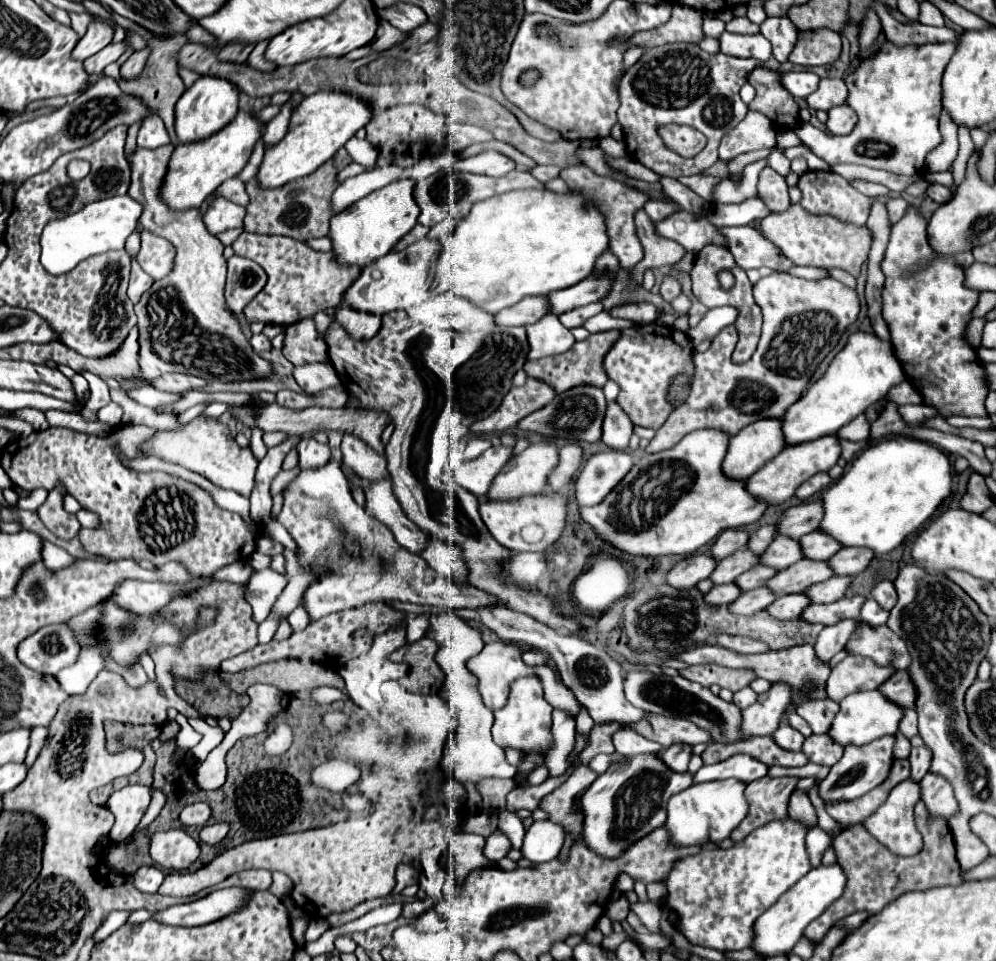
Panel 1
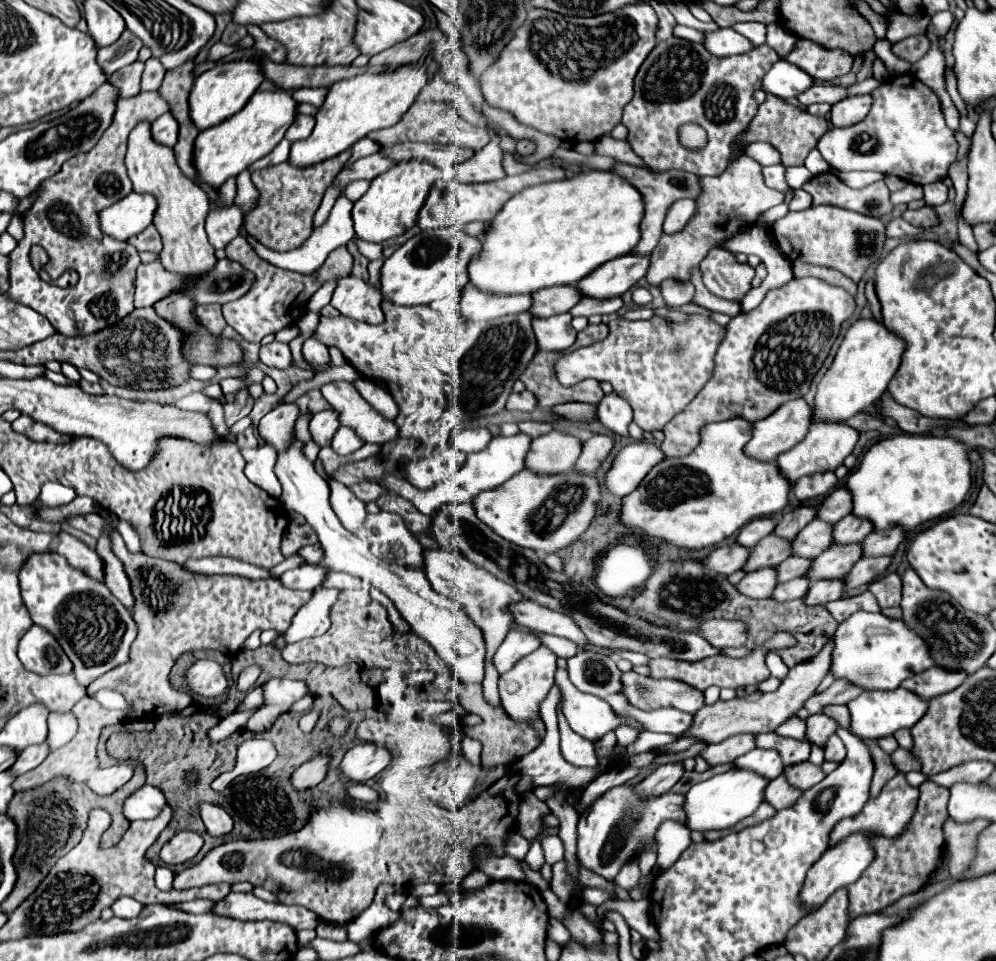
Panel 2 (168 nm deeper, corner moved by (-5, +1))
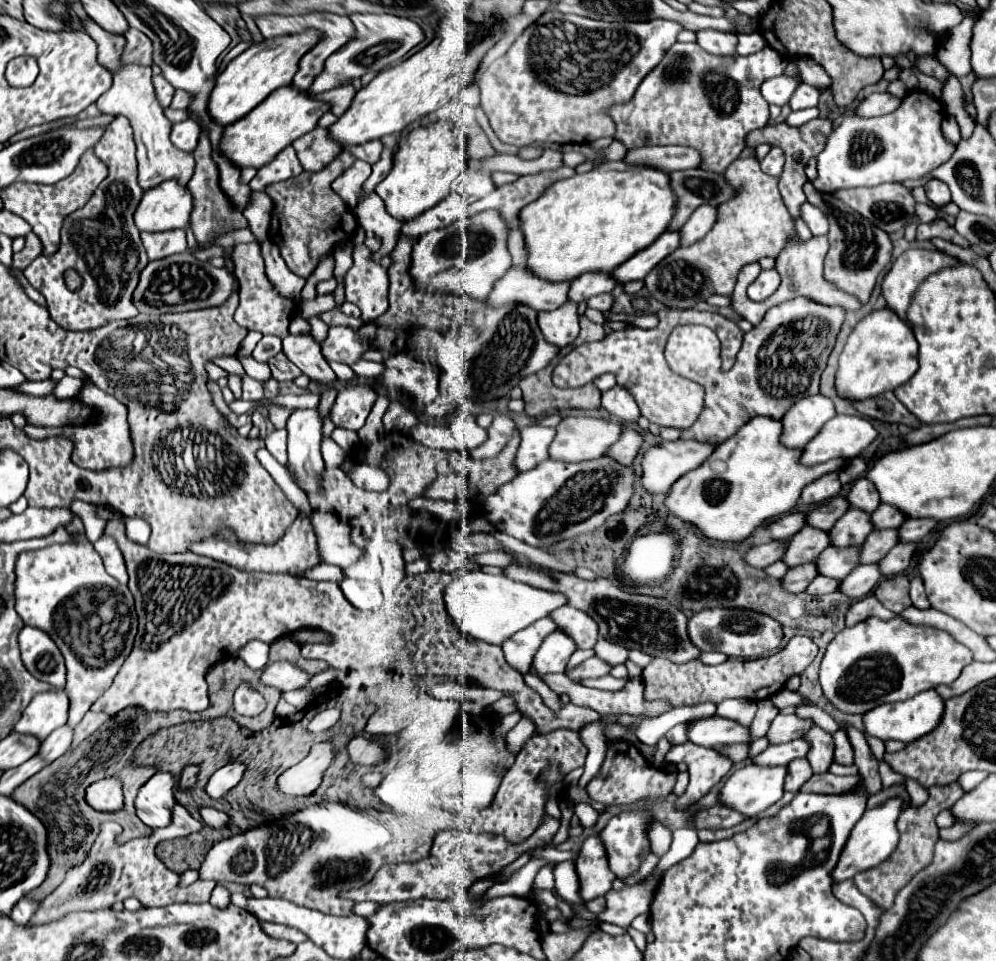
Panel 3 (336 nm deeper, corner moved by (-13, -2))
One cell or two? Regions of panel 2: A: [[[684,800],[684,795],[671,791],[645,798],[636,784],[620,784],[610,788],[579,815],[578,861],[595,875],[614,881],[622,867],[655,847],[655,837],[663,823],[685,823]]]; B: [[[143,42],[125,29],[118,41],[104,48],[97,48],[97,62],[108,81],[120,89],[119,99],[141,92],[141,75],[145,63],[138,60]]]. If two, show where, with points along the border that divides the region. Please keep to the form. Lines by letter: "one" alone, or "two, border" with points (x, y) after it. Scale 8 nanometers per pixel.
A: one
B: two, border (137, 60), (116, 69), (108, 77)

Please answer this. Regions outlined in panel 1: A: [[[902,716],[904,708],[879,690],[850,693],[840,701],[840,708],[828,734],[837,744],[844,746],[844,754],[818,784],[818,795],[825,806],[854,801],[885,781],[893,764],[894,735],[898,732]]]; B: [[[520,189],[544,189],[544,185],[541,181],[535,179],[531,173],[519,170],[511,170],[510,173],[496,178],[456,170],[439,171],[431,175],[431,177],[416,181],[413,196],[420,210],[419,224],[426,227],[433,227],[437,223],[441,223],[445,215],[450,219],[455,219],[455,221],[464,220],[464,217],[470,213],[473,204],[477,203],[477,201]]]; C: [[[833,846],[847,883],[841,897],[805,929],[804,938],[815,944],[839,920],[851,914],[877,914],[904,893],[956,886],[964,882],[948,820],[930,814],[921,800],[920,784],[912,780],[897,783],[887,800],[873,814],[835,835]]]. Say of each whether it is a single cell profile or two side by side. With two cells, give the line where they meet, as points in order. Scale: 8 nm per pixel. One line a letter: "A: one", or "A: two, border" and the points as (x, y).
A: two, border (893, 736), (888, 734), (864, 744), (847, 743), (844, 746)
B: one
C: two, border (920, 800), (913, 808), (913, 820), (923, 841), (919, 854), (896, 854), (860, 823)

